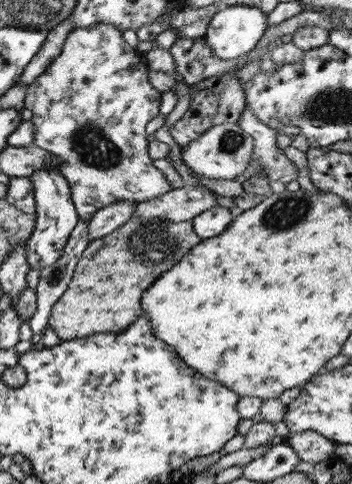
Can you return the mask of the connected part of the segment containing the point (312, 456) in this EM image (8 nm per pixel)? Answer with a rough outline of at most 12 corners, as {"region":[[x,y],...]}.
{"region":[[315,430],[288,436],[303,462],[334,455],[336,443]]}

